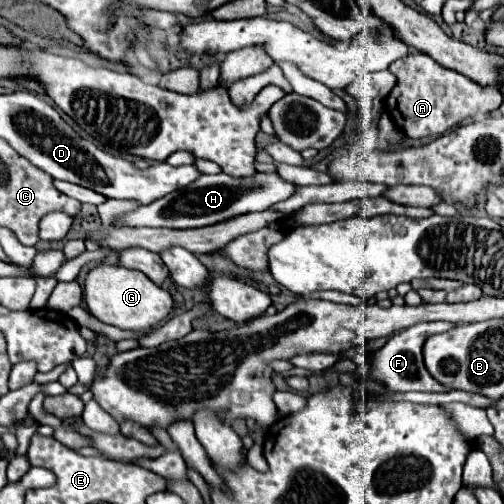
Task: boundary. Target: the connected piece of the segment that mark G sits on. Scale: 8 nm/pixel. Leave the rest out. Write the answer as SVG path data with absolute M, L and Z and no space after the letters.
M98 264L96 268L90 270L84 284L84 300L88 310L104 324L132 332L150 332L174 308L174 300L170 292L156 286L142 272L128 270L124 266L106 266L106 264Z

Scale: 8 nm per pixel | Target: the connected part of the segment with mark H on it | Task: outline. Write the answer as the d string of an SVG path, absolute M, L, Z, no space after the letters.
M224 172L214 176L200 176L194 184L170 192L152 204L126 214L120 218L120 226L166 226L166 228L200 228L218 224L232 216L268 210L272 204L286 200L294 194L294 184L284 182L276 172L274 174L254 174L250 178L232 178Z

